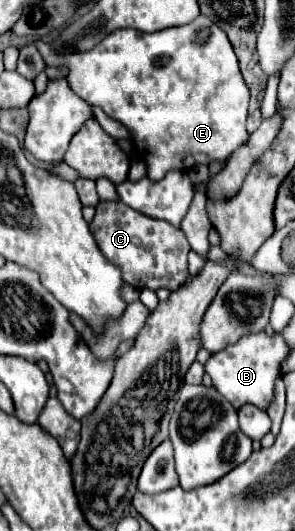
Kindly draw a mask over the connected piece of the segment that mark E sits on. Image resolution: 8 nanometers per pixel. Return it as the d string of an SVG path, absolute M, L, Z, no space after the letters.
M198 16L196 20L192 20L186 26L174 26L174 28L166 28L166 30L152 32L152 34L134 32L132 28L124 28L124 30L118 30L118 32L112 32L110 36L106 36L106 40L102 40L102 44L98 44L98 48L94 48L90 52L82 52L82 54L57 54L51 50L47 43L36 36L35 39L31 39L25 45L17 46L17 48L20 50L22 47L32 43L35 44L47 65L66 65L70 68L70 74L68 74L66 80L70 84L70 90L78 98L82 98L88 104L100 106L110 118L122 122L130 130L132 142L134 142L138 154L144 158L144 162L148 166L148 178L152 178L152 180L162 180L162 176L166 176L166 172L170 172L170 170L188 170L188 168L192 168L196 164L210 164L214 160L226 160L248 138L246 114L248 114L250 90L248 90L248 86L246 86L246 82L242 78L242 72L238 68L238 58L236 58L236 54L232 50L232 44L230 44L226 32L220 30L212 20L206 20L206 16Z

